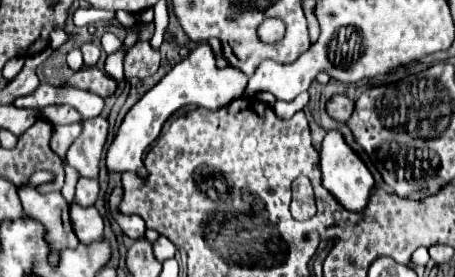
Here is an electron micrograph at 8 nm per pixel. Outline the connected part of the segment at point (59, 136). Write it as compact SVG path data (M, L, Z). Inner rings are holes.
M66 125L66 127L54 127L52 137L50 137L50 147L58 157L66 159L66 151L72 145L72 141L78 137L80 125Z

